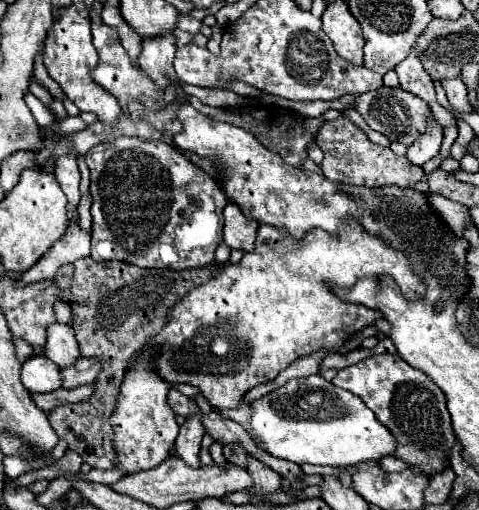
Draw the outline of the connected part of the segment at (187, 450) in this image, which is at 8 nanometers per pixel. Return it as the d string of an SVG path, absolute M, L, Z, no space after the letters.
M191 414L191 418L187 418L181 424L179 436L175 440L175 448L177 448L179 458L185 460L193 468L201 466L201 462L199 462L199 448L201 448L203 434L205 434L205 430L203 430L199 414Z

